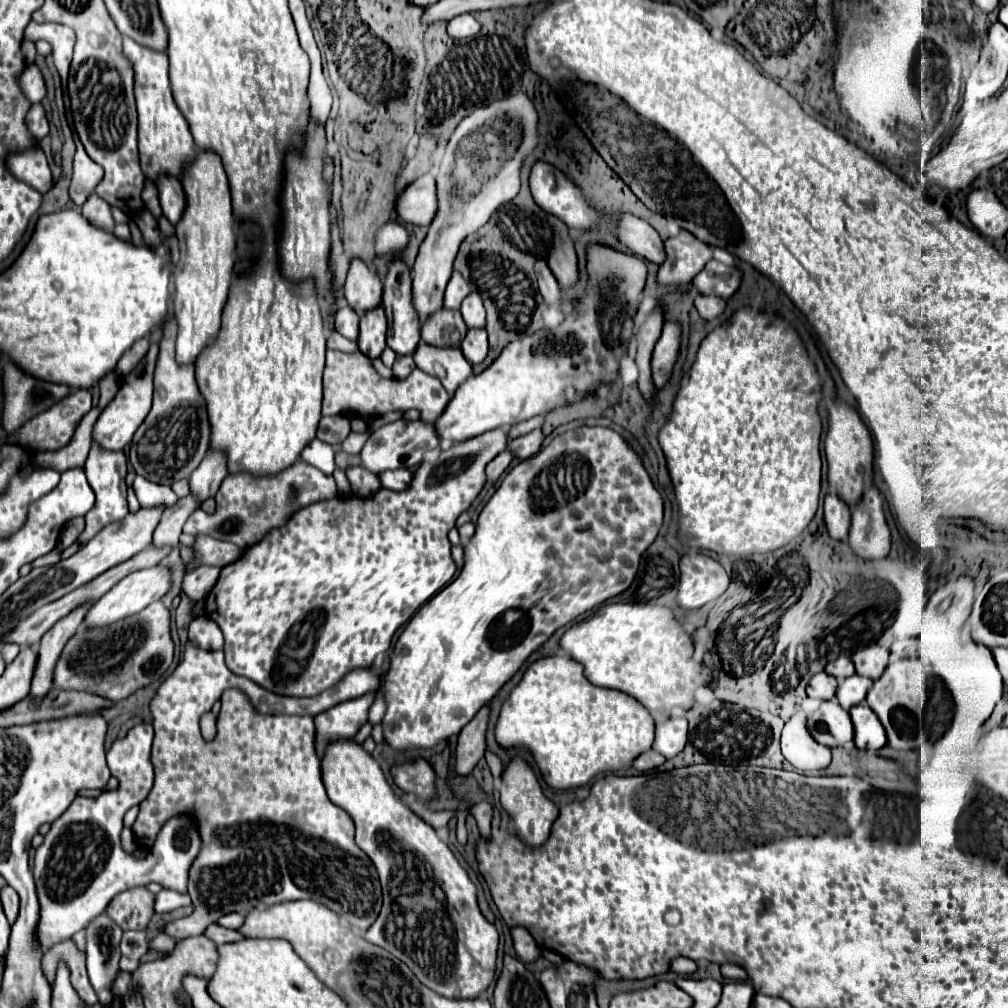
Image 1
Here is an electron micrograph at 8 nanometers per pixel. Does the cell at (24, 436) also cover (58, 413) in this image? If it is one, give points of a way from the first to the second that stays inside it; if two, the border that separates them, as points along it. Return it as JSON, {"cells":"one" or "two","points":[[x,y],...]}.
{"cells":"one","points":[[29,430]]}

